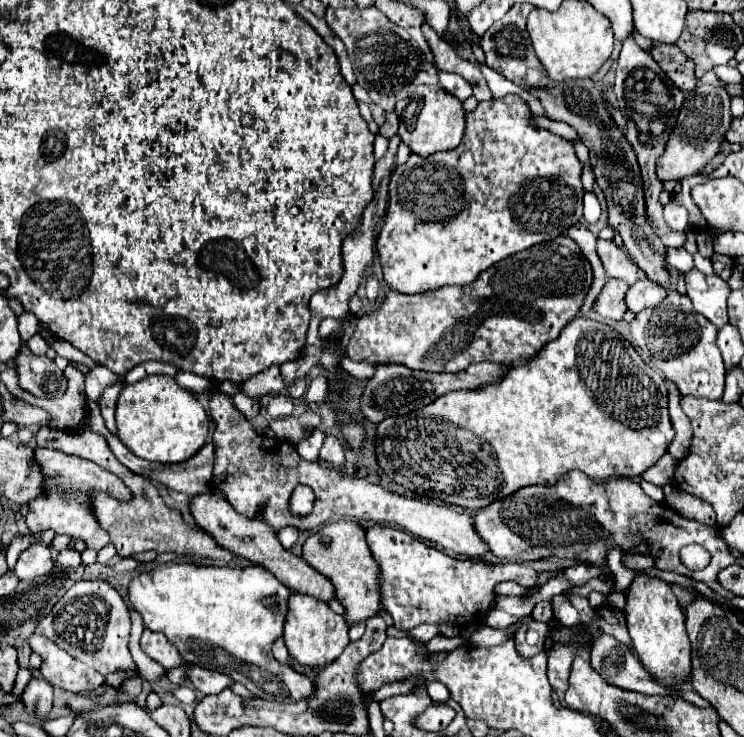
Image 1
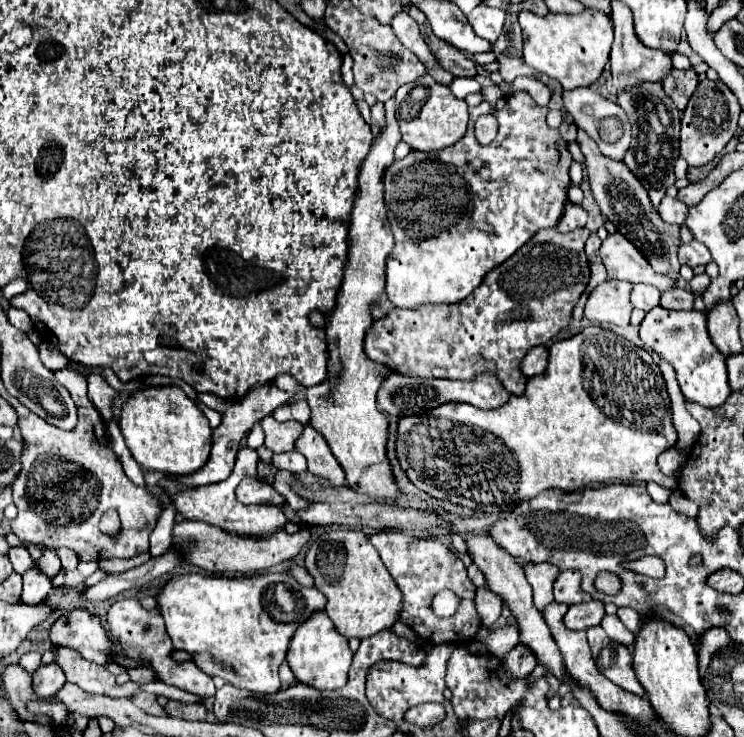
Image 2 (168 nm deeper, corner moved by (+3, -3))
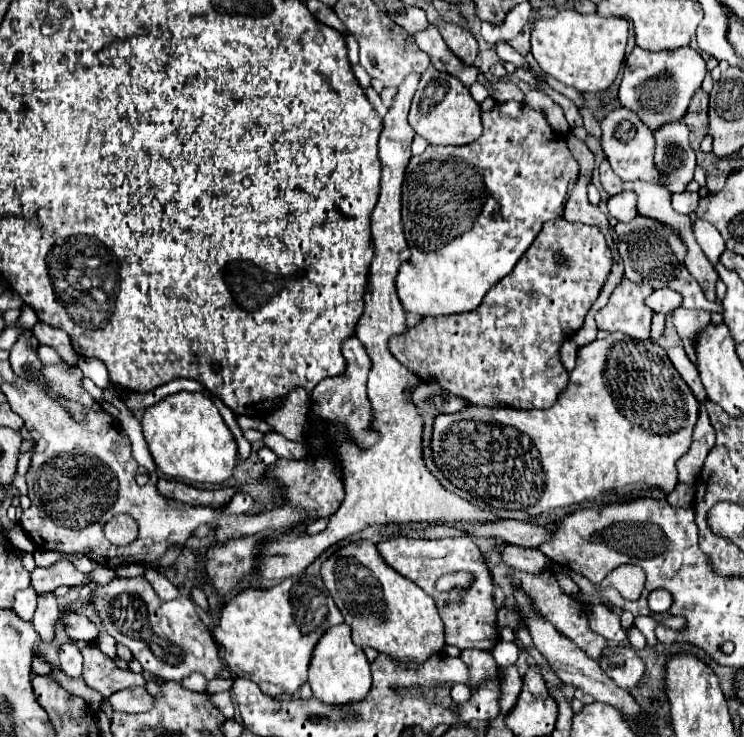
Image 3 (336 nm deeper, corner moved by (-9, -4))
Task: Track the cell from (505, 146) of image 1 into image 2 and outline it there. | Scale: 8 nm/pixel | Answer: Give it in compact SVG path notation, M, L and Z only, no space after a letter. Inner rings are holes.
M510 94L500 98L494 108L482 102L470 110L494 110L500 130L492 144L480 146L476 142L474 116L470 116L466 136L460 142L432 154L412 150L404 160L392 162L384 174L386 208L394 234L394 248L386 258L386 296L398 308L464 300L492 268L508 260L536 232L556 228L566 210L572 156L560 132L548 128L548 108L538 106L528 94Z

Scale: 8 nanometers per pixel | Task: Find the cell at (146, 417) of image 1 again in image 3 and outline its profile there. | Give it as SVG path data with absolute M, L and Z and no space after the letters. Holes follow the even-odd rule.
M188 391L174 393L144 411L142 431L148 449L154 457L154 463L164 475L174 479L188 479L190 483L224 483L226 479L232 477L238 459L238 445L210 397L202 393L188 393Z

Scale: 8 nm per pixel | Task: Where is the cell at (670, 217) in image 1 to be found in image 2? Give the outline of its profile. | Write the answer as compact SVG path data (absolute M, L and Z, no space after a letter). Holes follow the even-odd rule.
M664 198L658 206L658 214L666 224L684 224L686 216L688 216L688 206L676 198Z

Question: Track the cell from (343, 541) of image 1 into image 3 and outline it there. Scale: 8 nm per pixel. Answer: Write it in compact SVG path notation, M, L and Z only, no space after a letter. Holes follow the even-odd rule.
M360 539L338 549L322 565L320 575L350 625L352 641L358 647L372 647L394 659L414 659L416 663L424 663L444 649L444 623L434 599L416 583L392 571L372 541Z

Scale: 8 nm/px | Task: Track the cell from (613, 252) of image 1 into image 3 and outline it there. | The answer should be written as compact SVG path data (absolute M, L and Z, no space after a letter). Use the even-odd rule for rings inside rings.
M636 215L630 223L616 223L614 231L618 233L618 253L626 267L626 273L624 273L626 279L630 279L634 283L648 283L652 289L670 287L684 297L682 307L686 307L686 309L704 309L708 313L724 311L720 301L712 303L704 297L698 281L684 267L686 245L670 225L644 217L644 215Z

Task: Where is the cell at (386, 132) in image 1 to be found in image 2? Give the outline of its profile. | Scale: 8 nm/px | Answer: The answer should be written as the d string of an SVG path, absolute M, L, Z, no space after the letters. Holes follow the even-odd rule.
M376 102L376 106L372 108L372 120L374 120L374 132L376 134L382 134L382 130L384 130L384 122L386 122L386 118L384 118L384 104L382 102Z

